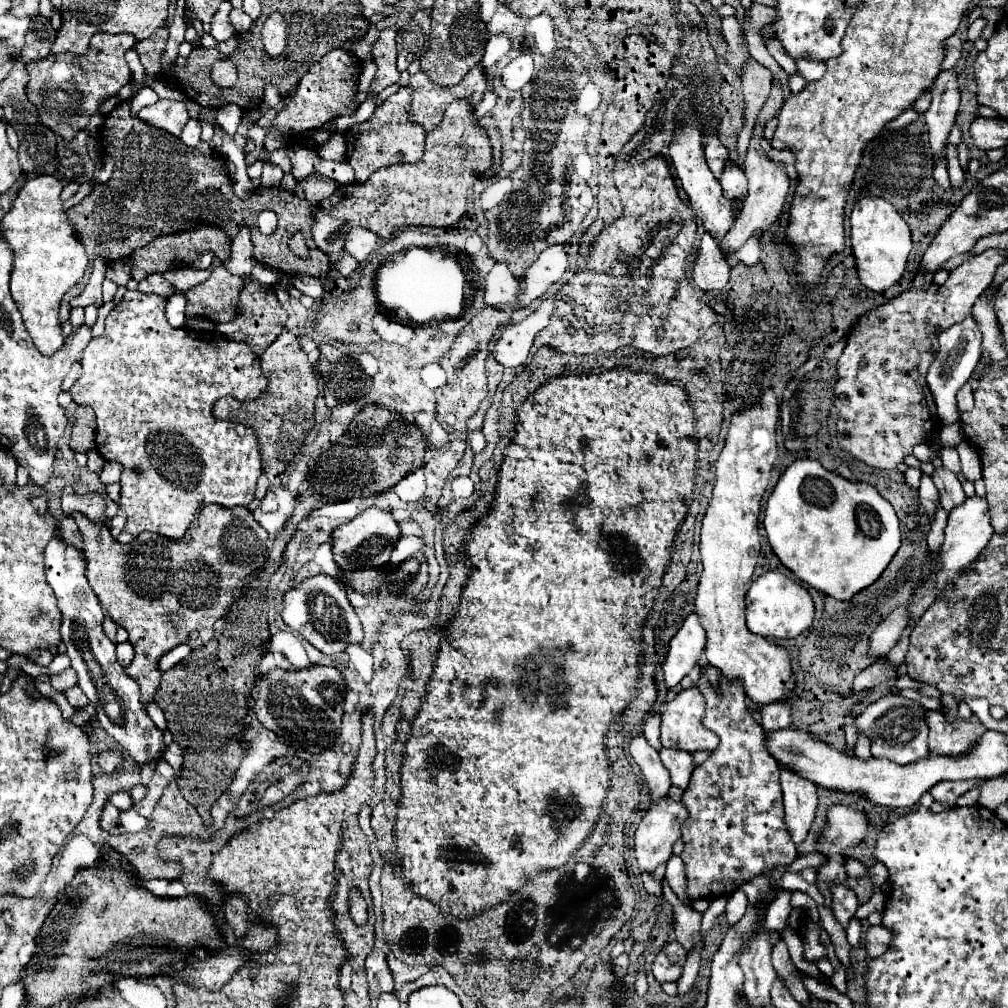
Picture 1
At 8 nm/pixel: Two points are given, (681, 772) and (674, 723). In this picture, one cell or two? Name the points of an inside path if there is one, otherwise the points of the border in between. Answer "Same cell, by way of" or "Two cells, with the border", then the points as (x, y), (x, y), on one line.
Two cells, with the border (663, 747), (674, 750), (683, 750), (684, 752), (692, 753)

